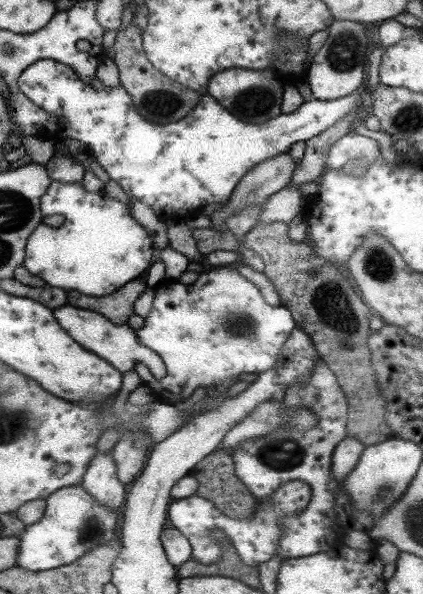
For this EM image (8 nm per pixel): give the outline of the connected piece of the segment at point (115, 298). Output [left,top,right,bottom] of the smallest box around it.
[66,278,148,324]

